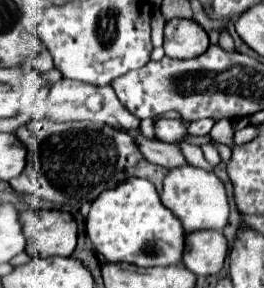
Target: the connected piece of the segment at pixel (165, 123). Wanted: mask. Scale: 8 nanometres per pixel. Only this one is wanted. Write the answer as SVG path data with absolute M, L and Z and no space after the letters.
M160 119L154 123L154 133L156 139L170 143L170 145L180 145L186 139L186 127L180 119Z

